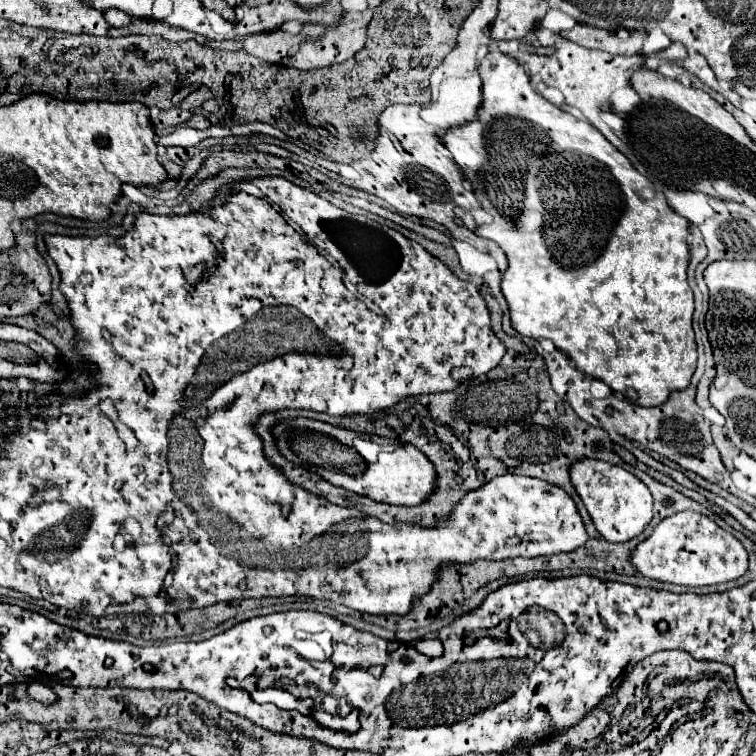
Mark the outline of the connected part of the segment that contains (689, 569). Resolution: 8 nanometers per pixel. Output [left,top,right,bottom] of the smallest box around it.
[631,512,747,586]

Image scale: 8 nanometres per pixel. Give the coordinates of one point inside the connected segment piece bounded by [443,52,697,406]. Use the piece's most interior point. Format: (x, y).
(601, 270)

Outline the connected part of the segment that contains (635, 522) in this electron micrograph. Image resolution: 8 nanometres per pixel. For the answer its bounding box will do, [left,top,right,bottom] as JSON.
[569,458,653,542]

